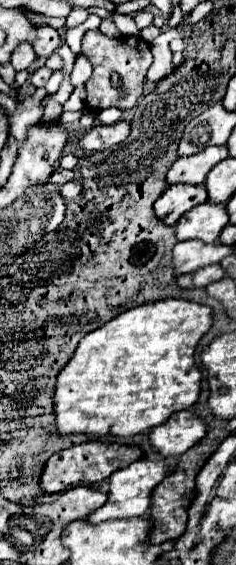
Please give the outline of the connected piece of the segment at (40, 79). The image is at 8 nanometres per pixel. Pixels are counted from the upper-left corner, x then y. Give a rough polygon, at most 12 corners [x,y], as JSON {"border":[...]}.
{"border":[[47,67],[31,75],[33,87],[45,87],[51,73]]}

